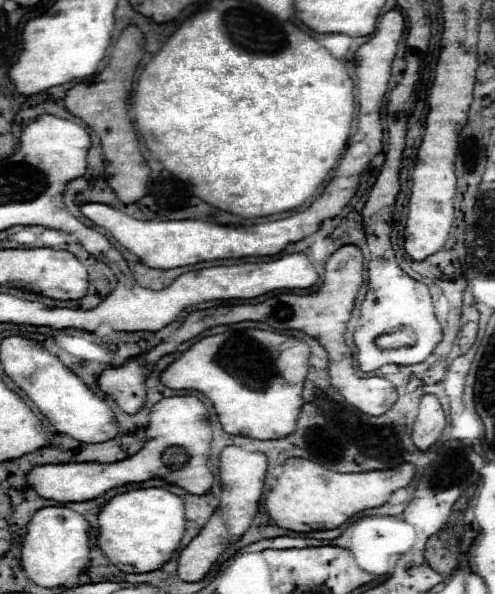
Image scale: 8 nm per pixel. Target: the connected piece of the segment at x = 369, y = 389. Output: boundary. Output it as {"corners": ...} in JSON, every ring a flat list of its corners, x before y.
{"corners":[[329,360,331,386,341,392,347,404,359,408,369,416,385,414,397,400,395,386,385,378,359,378,353,370,353,360]]}

